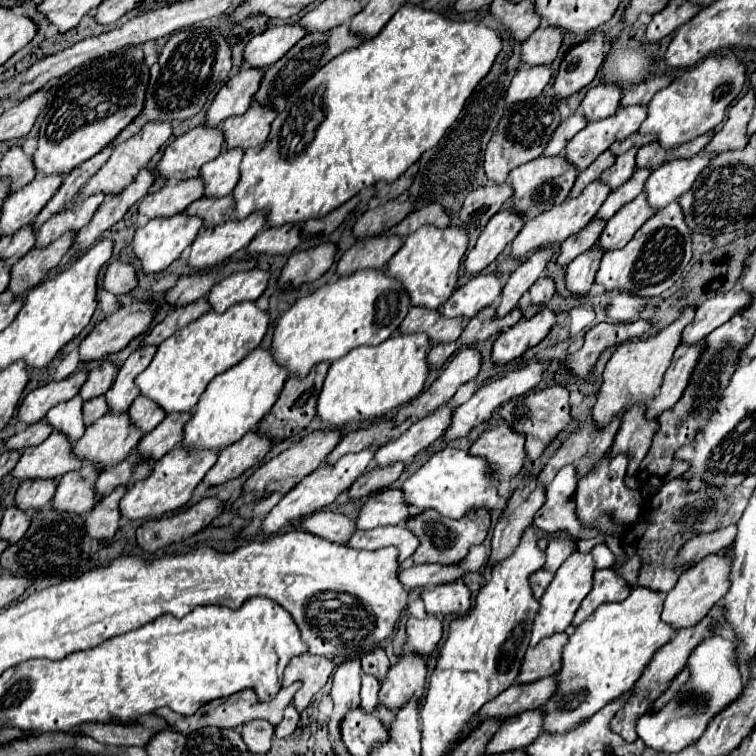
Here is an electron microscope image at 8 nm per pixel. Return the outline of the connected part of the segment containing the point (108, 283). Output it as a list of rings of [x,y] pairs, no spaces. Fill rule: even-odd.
[[[114,261],[104,275],[104,289],[118,295],[126,295],[130,293],[134,287],[138,285],[136,279],[136,269],[134,265],[126,263],[126,261]]]

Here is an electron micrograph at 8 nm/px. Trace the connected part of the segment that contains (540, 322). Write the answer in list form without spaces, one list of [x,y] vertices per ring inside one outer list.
[[[540,309],[534,317],[516,323],[496,339],[492,349],[494,363],[504,365],[520,357],[526,349],[538,345],[548,335],[554,323],[556,323],[556,313],[548,309]]]

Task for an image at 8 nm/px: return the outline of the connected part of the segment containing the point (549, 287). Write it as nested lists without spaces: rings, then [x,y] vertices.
[[[542,273],[538,277],[538,281],[530,287],[530,297],[532,297],[532,303],[536,305],[544,305],[546,301],[550,301],[550,297],[554,295],[556,287],[554,287],[554,279],[546,273]]]

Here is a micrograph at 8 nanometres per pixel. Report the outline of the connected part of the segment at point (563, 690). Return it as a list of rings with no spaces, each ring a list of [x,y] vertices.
[[[634,587],[628,599],[598,607],[582,625],[576,627],[562,649],[562,667],[556,673],[556,691],[548,703],[538,707],[544,713],[542,733],[564,735],[566,731],[572,731],[604,705],[634,687],[652,655],[676,633],[660,619],[662,601],[664,595],[658,591]]]

